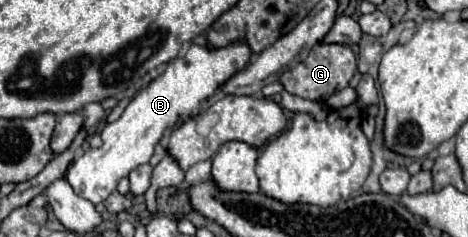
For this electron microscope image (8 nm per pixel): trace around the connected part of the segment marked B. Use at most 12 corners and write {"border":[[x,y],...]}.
{"border":[[192,43],[66,171],[96,203],[250,63]]}

